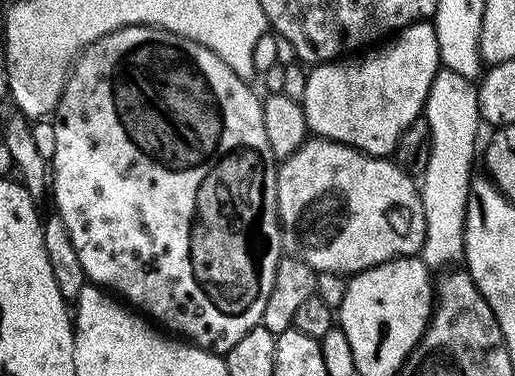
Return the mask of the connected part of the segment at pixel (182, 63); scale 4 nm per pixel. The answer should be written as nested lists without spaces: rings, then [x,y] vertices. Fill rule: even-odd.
[[[123,27],[117,31],[111,31],[106,37],[102,37],[96,43],[91,43],[89,47],[84,48],[80,52],[78,58],[75,60],[74,66],[71,68],[67,81],[64,83],[64,92],[62,97],[58,101],[54,112],[54,149],[50,152],[50,195],[51,198],[56,198],[56,207],[54,207],[55,214],[59,215],[62,225],[66,225],[66,233],[70,233],[70,241],[74,244],[74,250],[78,252],[78,262],[82,264],[82,269],[86,269],[86,277],[89,284],[95,285],[113,296],[119,297],[129,308],[135,309],[141,316],[147,317],[153,324],[159,325],[165,332],[171,333],[173,336],[179,337],[181,340],[187,341],[197,347],[201,347],[203,351],[211,351],[214,355],[223,356],[230,349],[234,349],[234,345],[245,333],[250,333],[250,329],[260,326],[260,318],[263,311],[266,309],[266,300],[270,298],[270,289],[274,289],[274,273],[278,273],[278,261],[282,254],[282,240],[280,238],[280,214],[278,213],[278,205],[276,204],[276,173],[278,170],[278,160],[274,157],[274,153],[270,153],[270,144],[266,141],[266,129],[262,125],[262,109],[264,104],[261,96],[255,95],[251,91],[249,84],[238,77],[238,73],[234,73],[234,69],[230,69],[230,65],[226,65],[226,61],[222,61],[222,57],[215,55],[210,49],[206,49],[202,45],[198,45],[194,41],[184,39],[181,35],[175,35],[169,31],[162,30],[161,27]],[[204,179],[204,189],[214,189],[212,195],[222,195],[224,197],[224,203],[228,203],[228,217],[230,217],[230,225],[236,227],[234,231],[242,231],[238,233],[238,237],[232,237],[232,243],[230,247],[236,247],[236,249],[230,249],[228,251],[228,267],[224,269],[224,273],[216,273],[212,275],[212,283],[210,283],[210,295],[214,297],[214,303],[208,301],[210,295],[202,293],[196,283],[192,279],[188,279],[188,265],[192,263],[194,269],[198,269],[198,273],[194,273],[196,277],[202,277],[202,269],[204,267],[196,267],[196,263],[200,263],[200,257],[206,257],[202,255],[202,251],[194,251],[194,247],[200,247],[198,243],[198,235],[194,235],[194,225],[196,225],[196,219],[190,215],[190,195],[196,191],[198,183]]]

